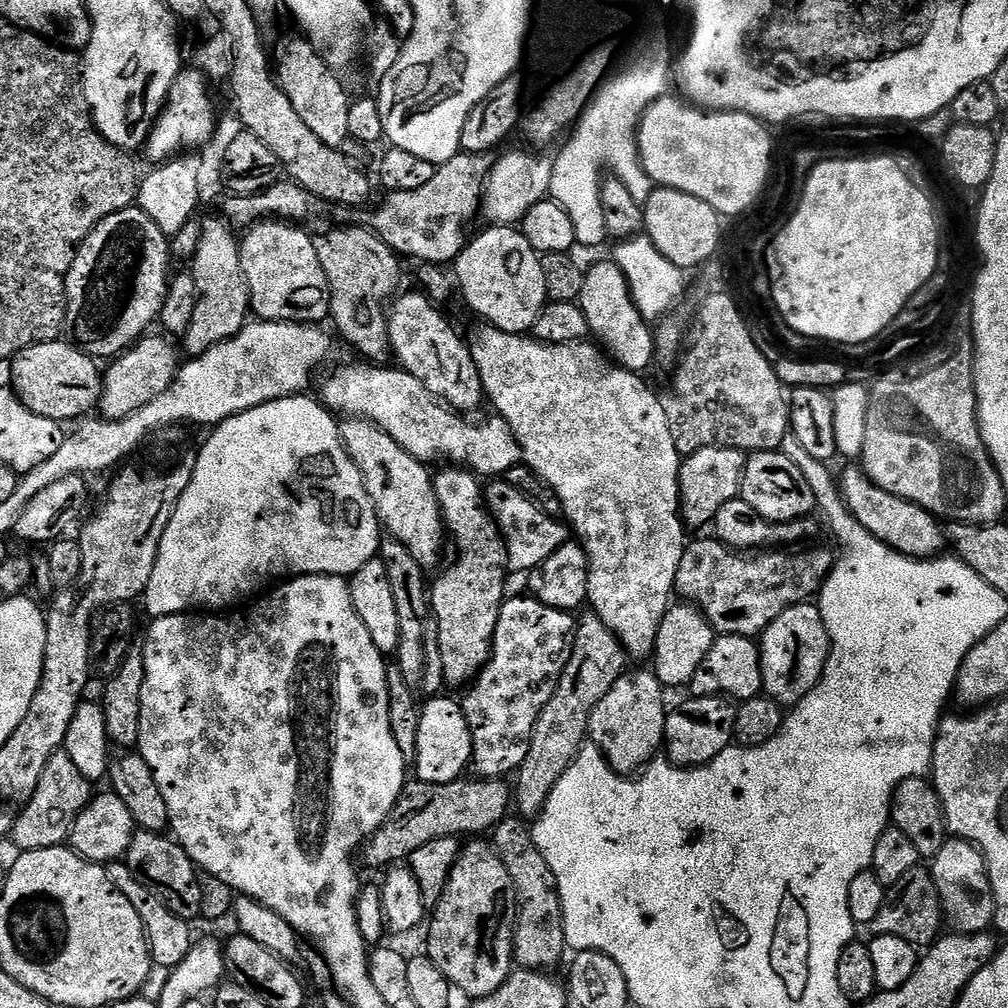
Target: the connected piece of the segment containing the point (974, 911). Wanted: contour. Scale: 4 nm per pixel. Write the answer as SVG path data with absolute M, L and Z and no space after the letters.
M949 837L944 841L942 850L932 858L930 871L939 891L941 911L953 933L978 933L987 931L995 921L996 903L993 888L990 886L985 858L975 844L968 840Z

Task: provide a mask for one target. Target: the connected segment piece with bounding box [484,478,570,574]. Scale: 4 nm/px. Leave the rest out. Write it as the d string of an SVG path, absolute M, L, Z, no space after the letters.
M493 479L485 487L484 498L489 512L495 518L496 524L504 536L508 551L508 568L511 571L527 574L542 562L546 562L546 558L550 558L550 554L554 554L554 550L569 543L569 525L561 522L553 513L541 510L526 493L510 486L507 479Z

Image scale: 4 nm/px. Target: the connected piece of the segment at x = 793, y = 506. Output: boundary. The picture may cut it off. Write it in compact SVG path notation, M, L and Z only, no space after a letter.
M782 451L753 452L748 456L748 461L742 474L739 499L750 506L761 520L767 520L773 526L791 526L796 520L811 517L817 511L814 490L810 490L802 470L794 466L790 458Z

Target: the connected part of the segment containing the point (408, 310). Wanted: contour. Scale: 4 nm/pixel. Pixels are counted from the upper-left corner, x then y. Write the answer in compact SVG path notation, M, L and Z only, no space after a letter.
M405 291L397 295L388 309L388 341L392 344L392 352L400 359L397 360L399 367L405 372L414 374L414 378L418 378L418 382L422 382L422 386L426 386L426 390L430 390L430 394L437 400L461 414L472 414L468 412L474 411L480 403L485 403L486 400L482 378L478 374L478 366L472 357L472 349L466 343L465 337L463 340L456 333L455 326L440 313L443 311L433 304L423 291L415 291L408 293Z

